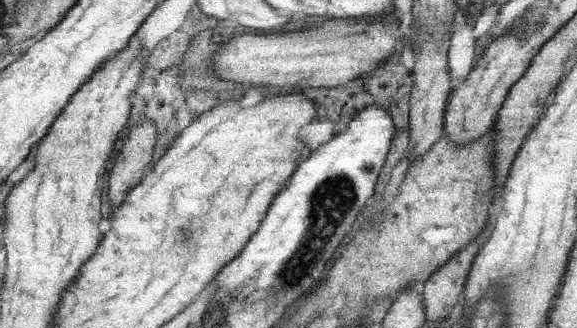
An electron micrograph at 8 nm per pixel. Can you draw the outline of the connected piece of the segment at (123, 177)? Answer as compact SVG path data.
M152 119L132 126L109 173L107 193L110 203L120 206L130 190L142 183L146 167L154 161L154 149L158 143L158 126Z

